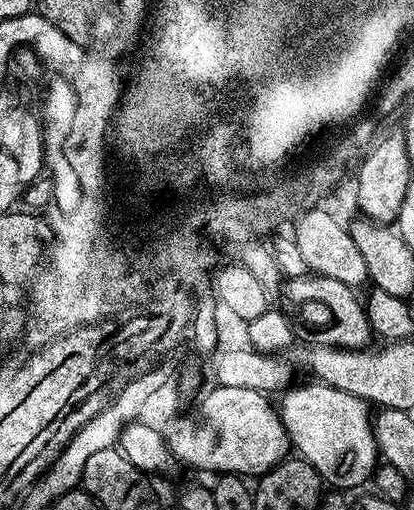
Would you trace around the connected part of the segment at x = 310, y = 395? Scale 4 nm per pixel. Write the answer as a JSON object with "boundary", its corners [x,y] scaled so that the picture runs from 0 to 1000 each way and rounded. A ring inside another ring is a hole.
{"boundary":[[[792,753],[703,757],[671,778],[674,818],[710,884],[780,935],[802,959],[857,957],[899,939],[920,892],[906,865],[901,808],[884,784]]]}

